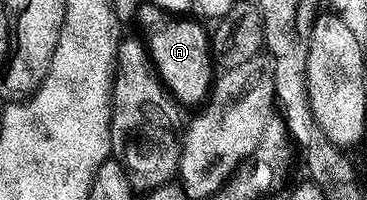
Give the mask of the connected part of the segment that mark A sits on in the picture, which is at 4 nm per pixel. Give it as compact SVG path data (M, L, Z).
M187 19L168 20L164 30L150 34L149 52L151 64L154 65L160 81L168 94L180 106L195 105L199 107L208 100L213 84L213 58L208 30L198 25L200 22L183 21Z

